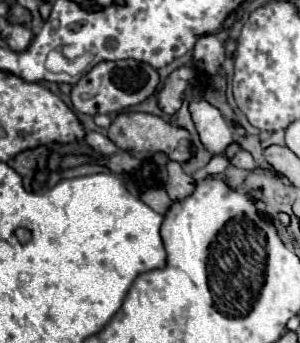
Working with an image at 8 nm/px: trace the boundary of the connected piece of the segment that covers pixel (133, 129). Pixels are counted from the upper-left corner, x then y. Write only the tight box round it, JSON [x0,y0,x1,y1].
[108,113,196,163]

